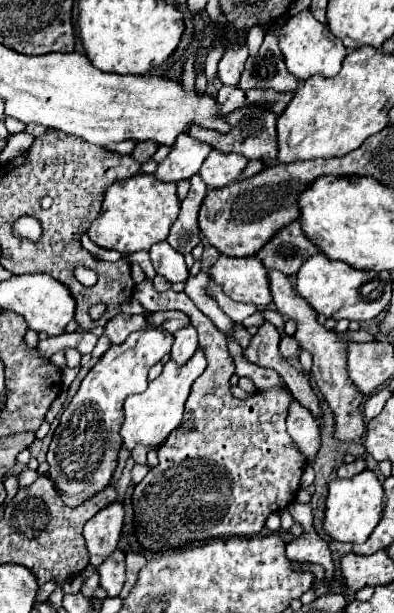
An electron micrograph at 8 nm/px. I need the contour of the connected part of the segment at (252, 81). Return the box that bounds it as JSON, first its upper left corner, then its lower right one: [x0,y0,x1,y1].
[240,17,298,93]

